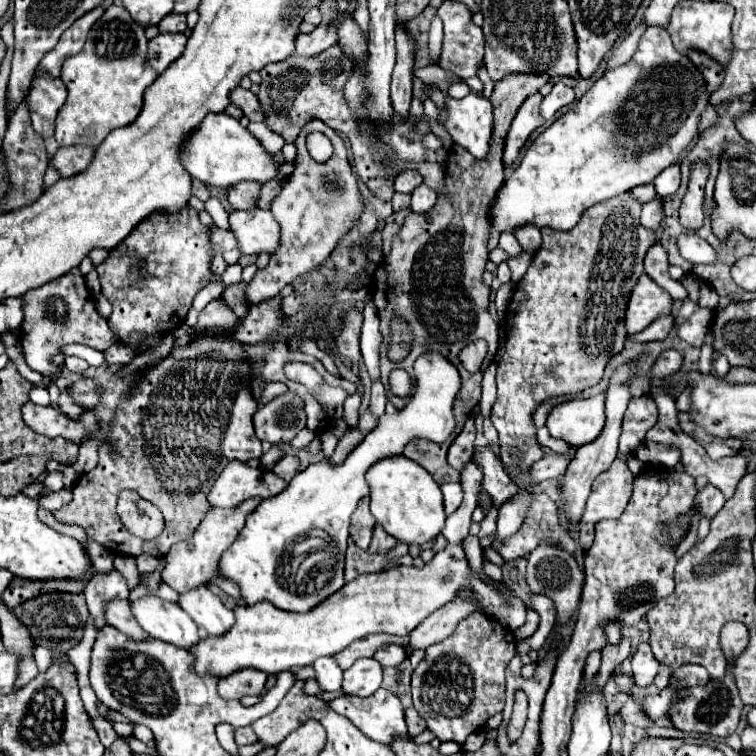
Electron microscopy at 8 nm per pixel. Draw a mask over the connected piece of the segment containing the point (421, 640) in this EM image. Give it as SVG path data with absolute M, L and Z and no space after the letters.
M454 600L454 604L446 604L444 608L440 608L438 612L430 614L412 634L410 634L410 642L404 646L406 656L410 656L414 650L422 648L426 650L432 644L442 642L444 638L450 636L450 632L454 632L458 620L464 620L466 616L470 616L470 604L462 604L462 600Z

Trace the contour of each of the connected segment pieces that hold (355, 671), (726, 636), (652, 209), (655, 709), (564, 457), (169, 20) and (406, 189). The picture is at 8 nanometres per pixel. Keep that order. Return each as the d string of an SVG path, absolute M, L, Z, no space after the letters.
M362 658L344 672L342 690L348 696L370 696L380 688L380 684L382 666L374 658Z
M728 622L720 632L720 648L726 656L726 660L734 660L740 656L742 650L746 650L748 644L748 628L740 622Z
M656 196L652 202L642 206L642 214L640 214L640 226L658 232L662 222L662 198Z
M664 688L664 690L660 690L660 692L648 694L648 696L642 700L640 706L642 706L644 714L654 722L656 718L660 718L662 714L668 712L670 704L672 704L674 700L678 700L680 692L682 692L682 690L670 690L670 688Z
M570 446L570 450L566 454L546 454L542 460L538 460L532 470L530 470L530 478L534 482L540 482L540 480L546 480L546 478L558 478L566 472L568 464L572 462L576 454L576 448Z
M170 14L166 16L166 20L162 20L162 24L158 26L160 32L168 32L168 34L176 34L176 32L184 32L186 30L186 16L182 14Z
M406 170L406 172L400 172L394 180L394 192L400 192L400 194L410 194L416 186L422 184L422 176L414 170Z

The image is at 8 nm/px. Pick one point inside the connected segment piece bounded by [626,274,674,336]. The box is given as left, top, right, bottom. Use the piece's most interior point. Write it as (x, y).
(648, 301)

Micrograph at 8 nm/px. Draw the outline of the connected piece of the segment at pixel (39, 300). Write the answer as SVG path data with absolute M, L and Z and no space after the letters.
M76 268L66 276L60 276L58 280L52 280L50 284L36 288L34 292L26 292L22 300L24 300L24 322L20 328L20 344L24 350L26 364L50 380L54 380L60 374L60 368L54 366L50 358L58 354L64 344L78 342L104 352L106 348L110 348L110 344L118 342L118 336L114 336L106 318L98 314L94 298L86 288L86 280Z

